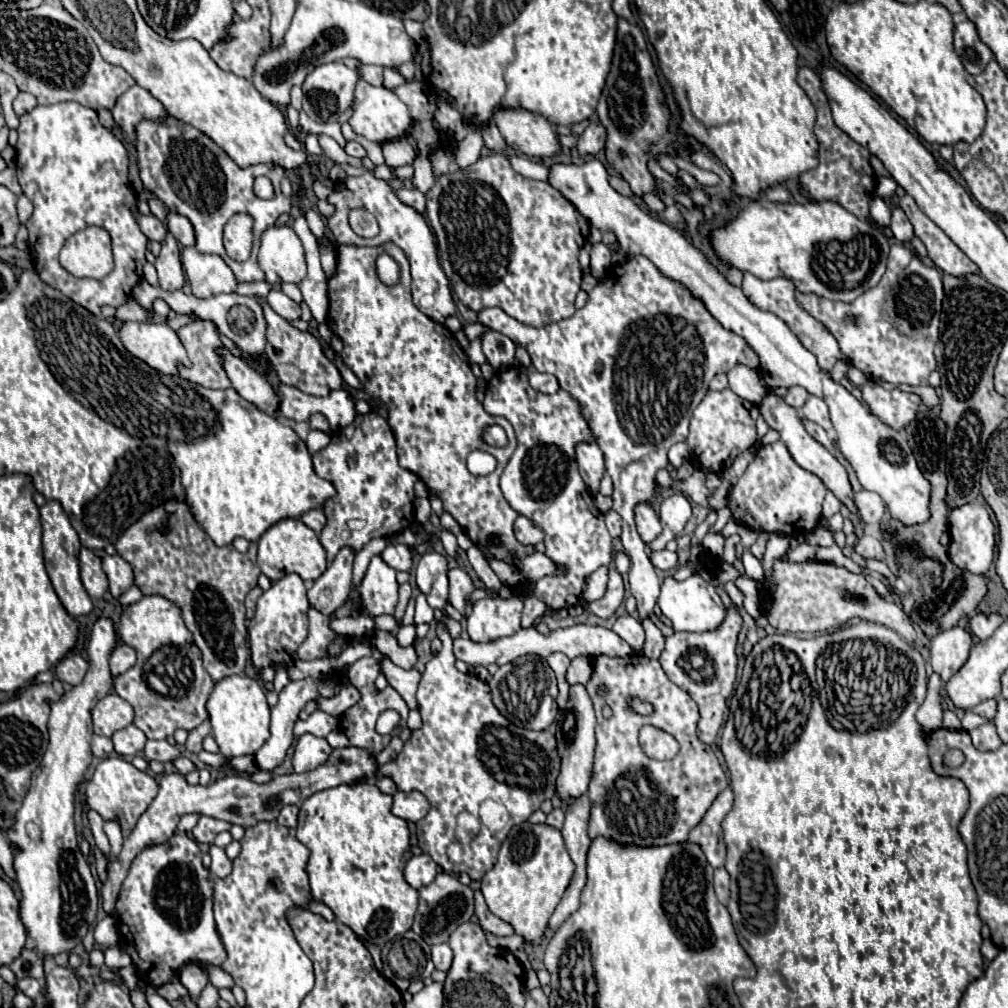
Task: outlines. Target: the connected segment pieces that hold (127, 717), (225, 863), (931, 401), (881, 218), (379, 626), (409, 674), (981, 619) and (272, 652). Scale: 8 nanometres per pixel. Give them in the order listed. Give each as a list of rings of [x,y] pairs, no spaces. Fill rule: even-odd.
[[[110,693],[104,699],[100,699],[92,711],[94,733],[104,737],[112,737],[116,731],[128,727],[132,719],[134,719],[134,709],[130,707],[128,701],[124,701],[116,693]]]
[[[212,845],[212,847],[210,847],[210,857],[212,857],[210,875],[214,875],[214,877],[226,877],[226,875],[232,871],[232,863],[230,863],[230,859],[226,857],[226,853],[224,853],[222,847]]]
[[[922,385],[922,387],[906,387],[910,393],[916,393],[920,399],[922,399],[922,403],[926,405],[926,407],[936,407],[938,403],[940,403],[940,399],[938,399],[938,395],[936,395],[936,391],[932,389],[932,387],[928,387],[928,385]]]
[[[872,197],[872,201],[870,201],[870,217],[878,225],[888,227],[888,223],[890,223],[890,207],[880,197]]]
[[[382,615],[380,617],[376,617],[374,622],[376,630],[390,632],[398,626],[398,621],[396,621],[396,618],[393,615]]]
[[[384,657],[380,663],[380,671],[386,677],[386,681],[402,695],[402,699],[408,703],[410,709],[418,709],[418,701],[416,701],[416,689],[418,689],[418,681],[420,681],[420,673],[416,669],[402,669],[396,667],[388,657]]]
[[[978,613],[978,615],[974,615],[974,617],[970,619],[970,631],[972,631],[972,635],[976,635],[978,639],[988,639],[988,637],[992,637],[992,633],[994,633],[1002,623],[1004,623],[1004,619],[1002,619],[1000,615],[996,615],[996,613],[992,613],[992,615],[982,615],[982,613]]]
[[[296,573],[274,581],[272,587],[258,597],[256,613],[248,625],[248,641],[252,665],[262,683],[274,681],[278,667],[288,667],[298,659],[296,649],[304,643],[308,633],[308,609],[310,605],[306,599],[306,587]]]

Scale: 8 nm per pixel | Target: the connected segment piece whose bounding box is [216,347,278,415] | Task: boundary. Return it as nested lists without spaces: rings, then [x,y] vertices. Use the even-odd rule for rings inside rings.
[[[218,347],[216,353],[224,363],[232,387],[258,409],[262,409],[268,415],[274,415],[278,409],[278,395],[270,381],[262,377],[254,367],[250,367],[244,359],[232,355],[228,347]]]

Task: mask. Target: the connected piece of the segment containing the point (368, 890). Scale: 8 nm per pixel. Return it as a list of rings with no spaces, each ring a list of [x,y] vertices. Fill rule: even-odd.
[[[374,783],[338,785],[310,795],[298,815],[296,837],[310,849],[306,871],[310,877],[312,897],[326,903],[338,921],[348,925],[358,937],[372,945],[386,945],[396,935],[404,935],[412,927],[418,907],[418,891],[412,889],[402,869],[406,865],[406,821],[392,815],[392,797],[378,791]]]

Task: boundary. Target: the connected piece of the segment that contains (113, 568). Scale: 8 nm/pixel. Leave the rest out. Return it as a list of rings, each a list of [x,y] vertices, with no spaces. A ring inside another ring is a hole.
[[[104,555],[102,569],[110,583],[110,593],[120,597],[128,587],[132,587],[132,567],[120,555]]]

